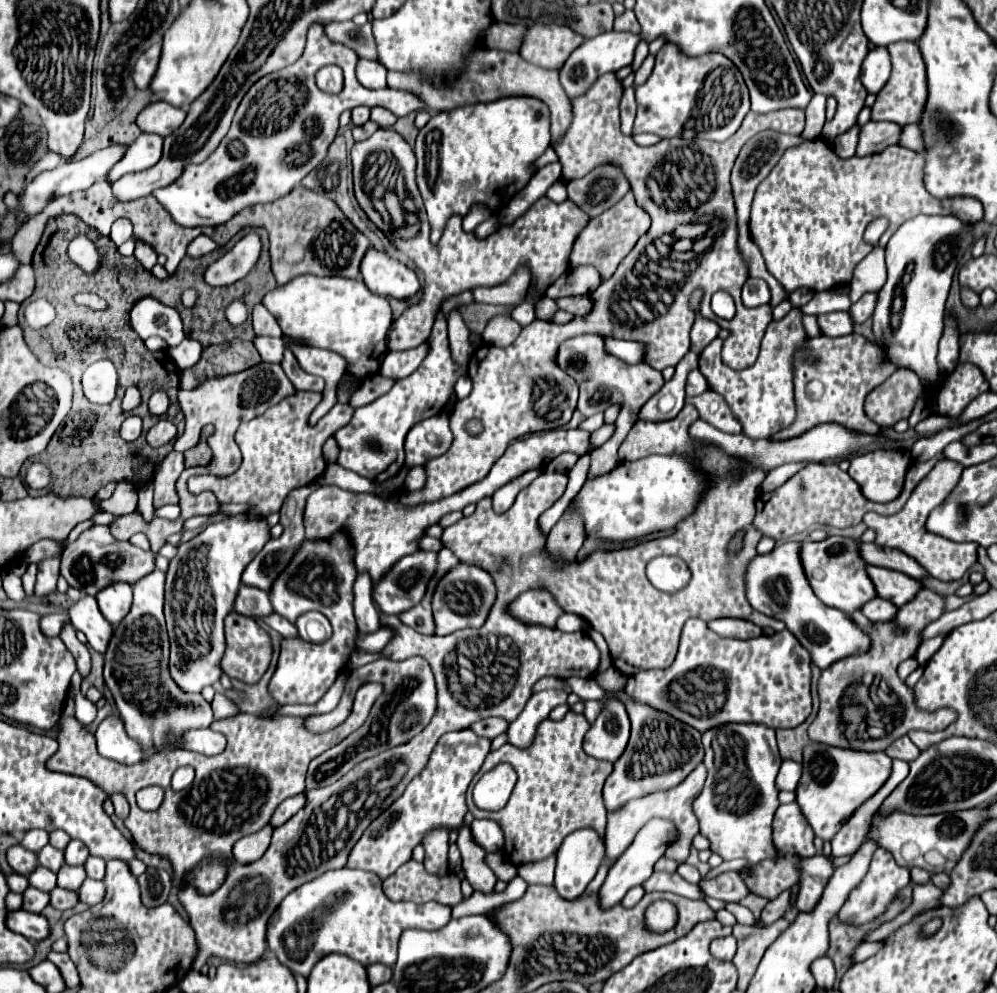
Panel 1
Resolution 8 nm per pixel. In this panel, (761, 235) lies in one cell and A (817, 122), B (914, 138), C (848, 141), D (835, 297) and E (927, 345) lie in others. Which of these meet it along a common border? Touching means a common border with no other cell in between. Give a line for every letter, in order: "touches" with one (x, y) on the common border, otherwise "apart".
A: touches (811, 139)
B: touches (911, 149)
C: touches (837, 154)
D: touches (824, 290)
E: touches (930, 214)

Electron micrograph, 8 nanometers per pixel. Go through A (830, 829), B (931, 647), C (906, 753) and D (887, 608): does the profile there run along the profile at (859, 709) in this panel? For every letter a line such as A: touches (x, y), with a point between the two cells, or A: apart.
A: touches (846, 748)
B: touches (917, 647)
C: touches (895, 741)
D: touches (890, 620)

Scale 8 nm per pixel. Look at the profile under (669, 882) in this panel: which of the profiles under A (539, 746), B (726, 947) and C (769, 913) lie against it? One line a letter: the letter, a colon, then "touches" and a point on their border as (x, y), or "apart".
A: apart
B: apart
C: apart

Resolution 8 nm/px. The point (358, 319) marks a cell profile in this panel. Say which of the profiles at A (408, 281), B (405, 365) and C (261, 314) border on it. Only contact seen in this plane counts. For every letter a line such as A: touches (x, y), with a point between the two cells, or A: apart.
A: touches (371, 290)
B: touches (382, 360)
C: touches (272, 315)

